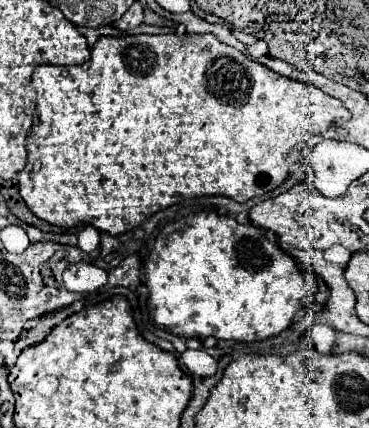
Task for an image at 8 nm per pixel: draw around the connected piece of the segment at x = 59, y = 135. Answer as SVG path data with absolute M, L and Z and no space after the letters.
M138 34L126 38L100 38L88 62L74 68L64 66L38 66L32 74L32 88L38 94L36 110L38 120L34 120L30 138L28 138L28 164L18 174L18 190L24 198L26 206L38 218L46 220L58 228L74 228L74 226L94 226L100 232L108 232L112 236L124 234L136 226L140 226L146 218L164 210L178 202L178 198L198 198L198 196L226 196L236 202L246 202L254 196L264 196L278 188L288 176L290 166L298 162L300 152L306 148L306 142L316 136L324 134L334 122L348 120L348 108L332 96L326 96L318 88L278 76L276 72L268 70L266 66L250 60L242 52L232 46L218 42L212 34L204 36L176 36L176 34Z

